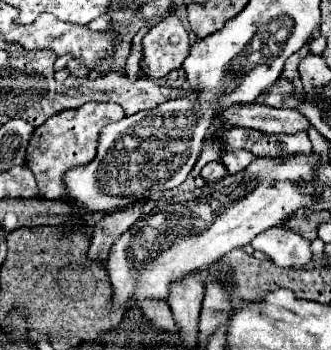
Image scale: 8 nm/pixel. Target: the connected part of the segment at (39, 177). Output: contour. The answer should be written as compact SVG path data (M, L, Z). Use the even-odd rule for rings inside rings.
M85 103L77 109L65 109L55 115L51 115L43 125L35 127L29 147L25 165L35 175L35 181L39 185L39 197L41 199L65 199L67 187L65 187L65 173L75 167L83 167L91 163L97 155L97 141L99 133L105 125L123 119L125 113L115 103Z

